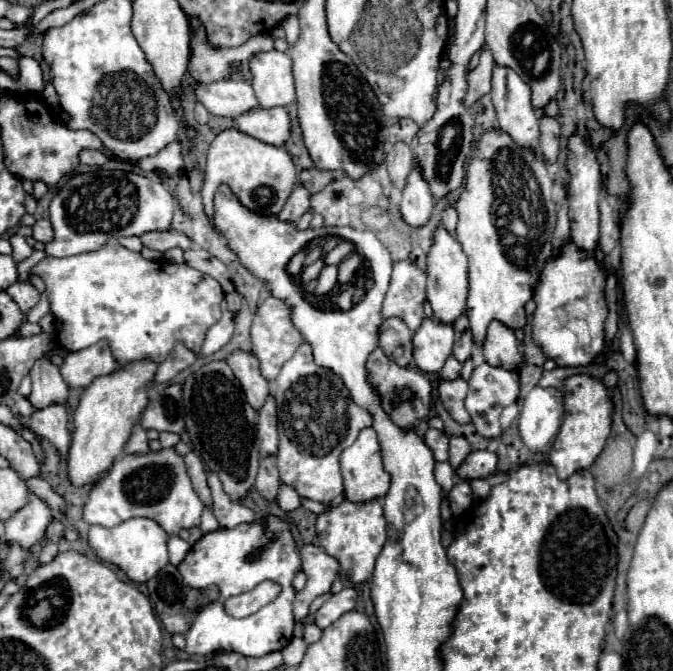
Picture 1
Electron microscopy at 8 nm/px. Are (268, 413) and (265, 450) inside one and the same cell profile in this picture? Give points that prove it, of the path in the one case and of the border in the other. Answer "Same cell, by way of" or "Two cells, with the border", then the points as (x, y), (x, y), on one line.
Same cell, by way of (270, 431)

